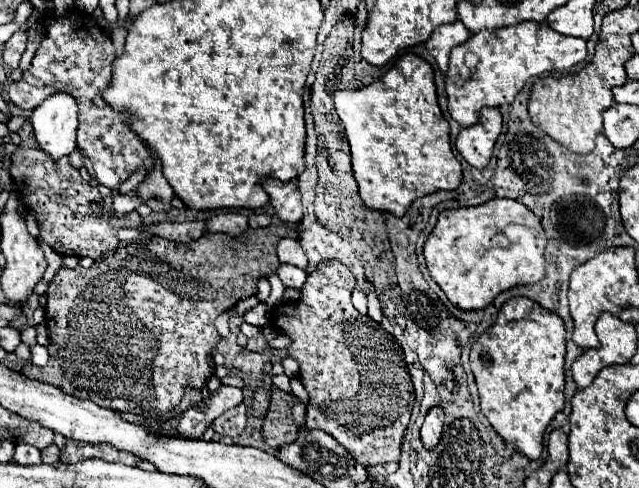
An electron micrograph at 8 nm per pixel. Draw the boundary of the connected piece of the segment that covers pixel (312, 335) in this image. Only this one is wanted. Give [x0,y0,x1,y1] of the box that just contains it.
[272,261,414,467]

